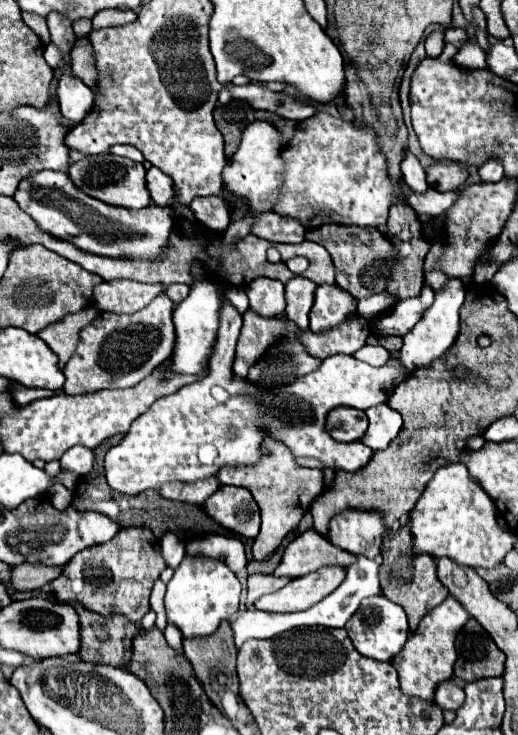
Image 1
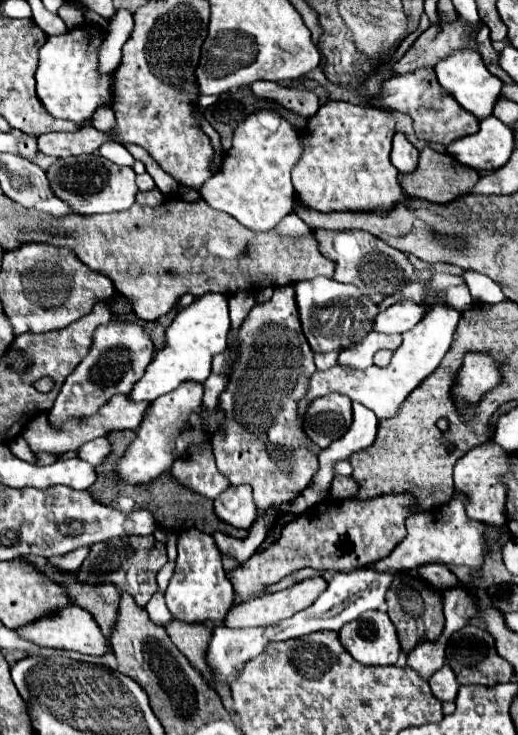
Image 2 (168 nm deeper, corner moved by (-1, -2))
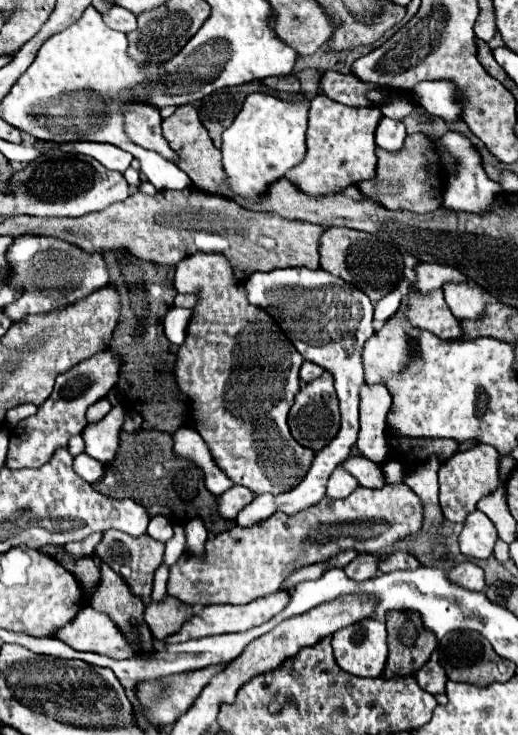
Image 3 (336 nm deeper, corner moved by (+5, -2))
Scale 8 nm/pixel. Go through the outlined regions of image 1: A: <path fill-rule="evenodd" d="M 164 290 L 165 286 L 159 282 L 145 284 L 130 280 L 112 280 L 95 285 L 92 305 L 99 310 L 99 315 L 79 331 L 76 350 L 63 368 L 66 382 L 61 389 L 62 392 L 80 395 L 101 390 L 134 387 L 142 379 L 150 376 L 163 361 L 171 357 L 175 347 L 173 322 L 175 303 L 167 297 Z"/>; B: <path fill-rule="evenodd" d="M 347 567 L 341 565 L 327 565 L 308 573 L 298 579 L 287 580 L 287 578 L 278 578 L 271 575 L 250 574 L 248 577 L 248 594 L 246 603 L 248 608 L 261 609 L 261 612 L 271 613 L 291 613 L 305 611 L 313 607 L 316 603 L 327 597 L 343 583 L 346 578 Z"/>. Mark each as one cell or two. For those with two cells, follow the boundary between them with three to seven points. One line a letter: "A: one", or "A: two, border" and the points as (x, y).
A: two, border (163, 291), (134, 312), (116, 313), (105, 310), (99, 312)
B: two, border (287, 580), (286, 584), (278, 590), (259, 597), (252, 604), (253, 607)

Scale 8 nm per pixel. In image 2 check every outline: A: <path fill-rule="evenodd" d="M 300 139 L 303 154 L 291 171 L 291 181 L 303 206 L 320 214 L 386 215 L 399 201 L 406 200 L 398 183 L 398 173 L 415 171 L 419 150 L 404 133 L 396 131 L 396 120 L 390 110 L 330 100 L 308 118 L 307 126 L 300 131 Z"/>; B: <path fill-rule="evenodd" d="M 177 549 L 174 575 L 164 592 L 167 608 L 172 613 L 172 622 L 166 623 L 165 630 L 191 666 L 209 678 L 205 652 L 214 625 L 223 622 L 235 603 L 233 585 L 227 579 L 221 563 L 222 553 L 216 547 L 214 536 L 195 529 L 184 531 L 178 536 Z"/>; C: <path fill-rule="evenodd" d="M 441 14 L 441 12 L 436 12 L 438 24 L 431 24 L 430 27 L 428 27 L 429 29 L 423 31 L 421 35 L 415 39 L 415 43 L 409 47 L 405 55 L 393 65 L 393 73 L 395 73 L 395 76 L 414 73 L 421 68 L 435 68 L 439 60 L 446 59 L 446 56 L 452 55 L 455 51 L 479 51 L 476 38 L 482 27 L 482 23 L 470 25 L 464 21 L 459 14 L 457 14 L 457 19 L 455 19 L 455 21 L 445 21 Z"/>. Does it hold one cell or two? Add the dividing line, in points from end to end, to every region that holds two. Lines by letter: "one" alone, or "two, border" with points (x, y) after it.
A: two, border (396, 131), (391, 139), (389, 159), (399, 172)
B: two, border (172, 618), (178, 618), (181, 621), (191, 623), (209, 621), (213, 625)
C: one

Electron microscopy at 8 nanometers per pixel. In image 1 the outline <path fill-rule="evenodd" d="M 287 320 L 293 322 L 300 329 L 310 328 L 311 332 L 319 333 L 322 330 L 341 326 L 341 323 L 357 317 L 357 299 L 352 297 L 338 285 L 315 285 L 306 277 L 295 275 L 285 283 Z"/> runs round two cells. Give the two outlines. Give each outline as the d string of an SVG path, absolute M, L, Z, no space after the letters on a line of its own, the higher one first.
M295 275L288 283L285 283L287 320L293 322L300 329L309 328L309 315L314 305L315 285L306 277Z
M320 285L315 289L315 299L309 315L311 332L341 326L357 317L357 299L338 285Z

